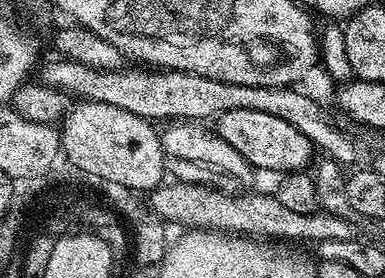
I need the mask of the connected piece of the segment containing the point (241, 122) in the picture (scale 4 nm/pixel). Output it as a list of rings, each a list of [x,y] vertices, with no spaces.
[[[234,108],[230,112],[222,112],[214,119],[214,133],[226,140],[226,144],[230,144],[230,148],[234,148],[234,152],[243,156],[257,171],[273,170],[276,176],[283,176],[307,171],[314,162],[312,141],[302,136],[294,124],[286,124],[286,120],[281,120],[279,116],[270,116],[270,112],[254,112],[254,108]]]

